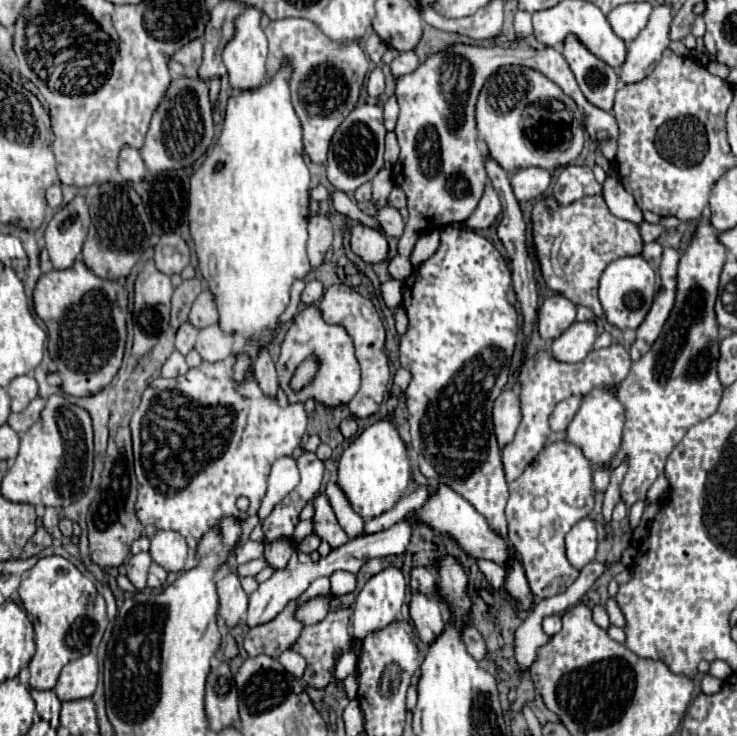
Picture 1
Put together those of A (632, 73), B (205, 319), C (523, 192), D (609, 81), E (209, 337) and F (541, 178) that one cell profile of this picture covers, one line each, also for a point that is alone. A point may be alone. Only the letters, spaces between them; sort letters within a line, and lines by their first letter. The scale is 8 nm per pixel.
A
B
C F
D
E

